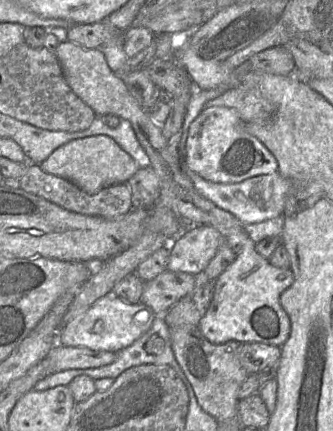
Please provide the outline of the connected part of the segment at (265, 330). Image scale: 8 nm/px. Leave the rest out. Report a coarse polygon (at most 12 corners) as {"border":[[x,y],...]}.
{"border":[[250,237],[214,281],[199,322],[214,344],[281,347],[290,268]]}

